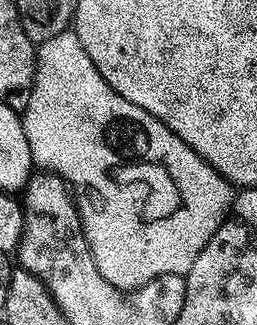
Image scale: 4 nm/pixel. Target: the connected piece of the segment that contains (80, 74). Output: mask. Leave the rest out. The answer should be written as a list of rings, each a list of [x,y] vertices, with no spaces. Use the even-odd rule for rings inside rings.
[[[73,30],[53,34],[53,38],[38,45],[33,86],[29,94],[29,102],[21,110],[21,115],[25,138],[29,141],[32,165],[36,169],[50,172],[52,176],[59,176],[67,185],[74,199],[75,208],[79,211],[83,237],[87,240],[93,262],[97,266],[97,270],[101,270],[101,278],[105,278],[105,282],[109,282],[113,286],[124,290],[134,290],[165,274],[186,277],[193,262],[197,262],[197,254],[201,254],[201,250],[205,250],[209,238],[213,238],[213,234],[217,234],[217,230],[223,225],[227,215],[231,213],[231,204],[237,195],[232,184],[220,172],[213,170],[213,166],[209,166],[209,162],[205,162],[205,158],[201,158],[201,154],[197,154],[189,146],[185,146],[185,142],[181,142],[181,138],[177,138],[177,134],[173,134],[173,130],[169,130],[169,126],[162,124],[156,116],[141,110],[141,106],[133,106],[133,102],[125,102],[125,98],[121,98],[121,94],[117,94],[117,90],[113,90],[113,86],[109,86],[109,82],[105,82],[105,78],[101,78],[101,74],[97,74],[97,66],[93,66],[93,58],[89,58],[89,54],[85,54],[85,46],[81,46],[81,38],[77,38],[77,34]]]

